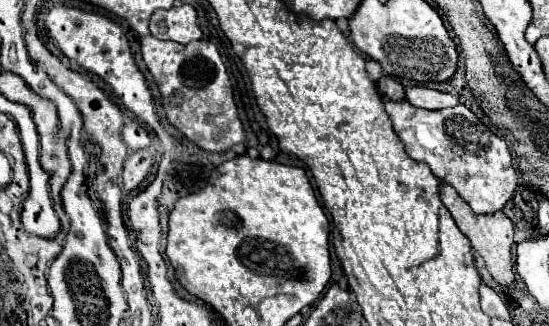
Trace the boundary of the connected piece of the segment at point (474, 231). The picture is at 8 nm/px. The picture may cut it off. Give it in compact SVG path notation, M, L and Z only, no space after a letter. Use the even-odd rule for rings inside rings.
M440 181L440 199L454 217L458 229L470 239L474 251L484 259L490 275L500 283L500 285L514 285L514 271L512 271L512 257L510 257L510 247L514 245L514 225L512 221L498 211L496 215L476 215L460 195L456 195L456 189L444 181Z

